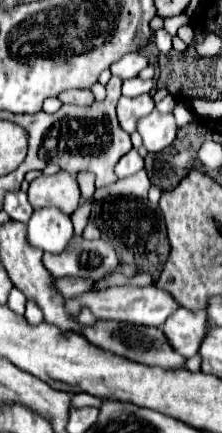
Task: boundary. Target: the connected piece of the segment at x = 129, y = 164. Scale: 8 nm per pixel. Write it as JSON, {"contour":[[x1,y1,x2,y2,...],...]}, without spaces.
{"contour":[[131,149,127,155,123,155,119,159,119,163,115,167,115,175,119,179,123,179,123,177,129,177,129,175,135,175,141,169,143,169,143,159,141,159,141,155,135,149]]}

